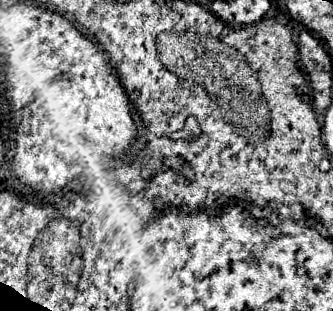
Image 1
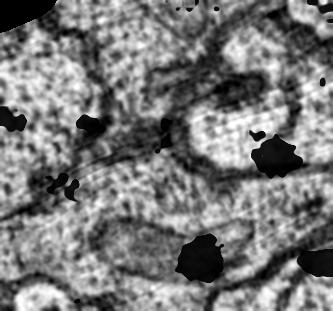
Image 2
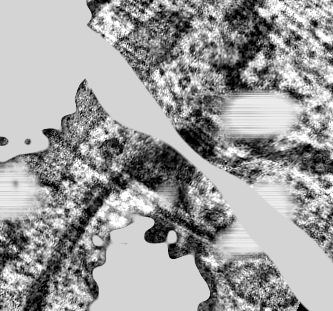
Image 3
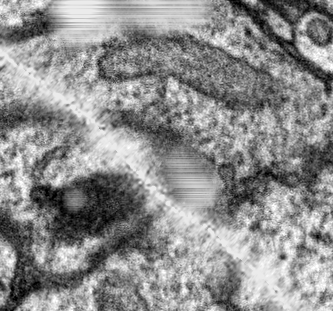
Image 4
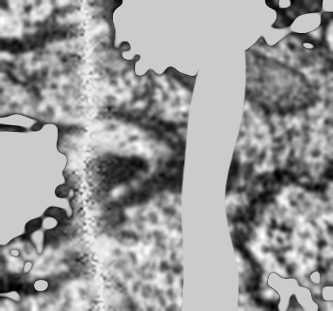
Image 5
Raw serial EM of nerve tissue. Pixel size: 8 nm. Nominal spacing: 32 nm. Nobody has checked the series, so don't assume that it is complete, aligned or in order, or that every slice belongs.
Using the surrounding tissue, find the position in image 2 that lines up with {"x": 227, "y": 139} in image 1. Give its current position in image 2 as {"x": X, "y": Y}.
{"x": 128, "y": 208}

